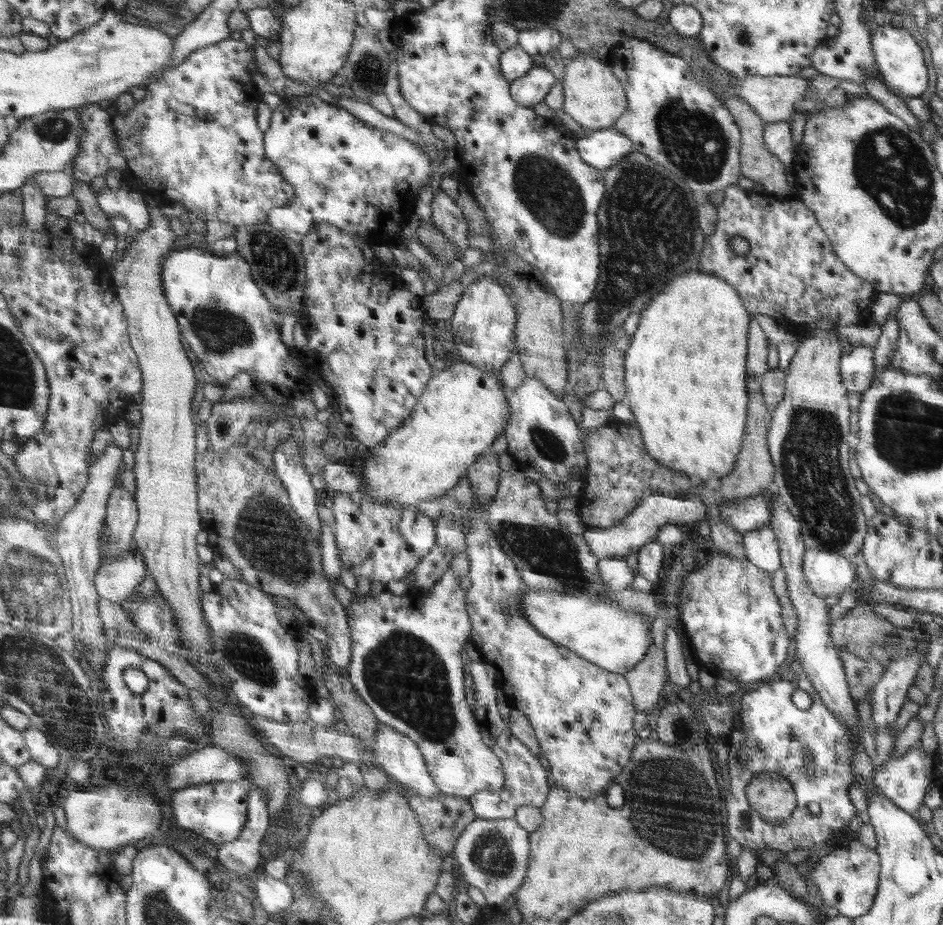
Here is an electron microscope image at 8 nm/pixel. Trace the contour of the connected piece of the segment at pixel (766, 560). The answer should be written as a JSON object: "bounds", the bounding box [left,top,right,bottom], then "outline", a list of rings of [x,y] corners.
{"bounds":[743,526,781,574],"outline":[[[771,526],[745,532],[743,534],[745,556],[752,564],[769,574],[781,567],[781,549]]]}

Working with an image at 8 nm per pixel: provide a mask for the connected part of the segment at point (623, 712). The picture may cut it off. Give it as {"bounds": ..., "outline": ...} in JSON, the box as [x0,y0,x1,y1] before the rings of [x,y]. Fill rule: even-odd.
{"bounds":[466,503,636,799],"outline":[[[476,503],[472,514],[472,526],[466,531],[466,550],[470,560],[469,577],[472,585],[467,593],[468,612],[473,618],[473,638],[471,642],[481,654],[482,662],[496,668],[496,685],[500,687],[511,707],[522,711],[532,724],[540,740],[541,752],[550,764],[553,786],[570,791],[580,798],[590,799],[606,790],[623,769],[629,765],[630,752],[636,742],[632,728],[634,704],[632,691],[625,675],[616,674],[588,662],[581,655],[560,646],[540,634],[521,609],[521,594],[528,588],[521,577],[517,565],[506,554],[491,526],[486,522],[484,503]]]}

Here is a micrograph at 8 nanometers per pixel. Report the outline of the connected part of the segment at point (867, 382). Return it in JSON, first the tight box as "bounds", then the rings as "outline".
{"bounds":[842,344,874,404],"outline":[[[859,344],[852,347],[850,353],[842,357],[842,378],[846,378],[846,389],[850,390],[852,404],[856,402],[856,395],[863,392],[872,384],[874,376],[873,347]]]}

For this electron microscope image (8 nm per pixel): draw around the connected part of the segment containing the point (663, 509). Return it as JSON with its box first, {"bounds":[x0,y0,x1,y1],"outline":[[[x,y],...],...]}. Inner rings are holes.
{"bounds":[583,494,707,560],"outline":[[[656,494],[646,497],[632,514],[627,517],[620,525],[604,529],[587,528],[583,532],[583,537],[587,545],[591,548],[591,553],[596,555],[599,560],[606,557],[625,558],[632,552],[637,553],[641,546],[656,540],[655,536],[659,528],[672,525],[689,525],[696,522],[699,524],[706,521],[707,506],[698,496],[670,496],[666,494]]]}

